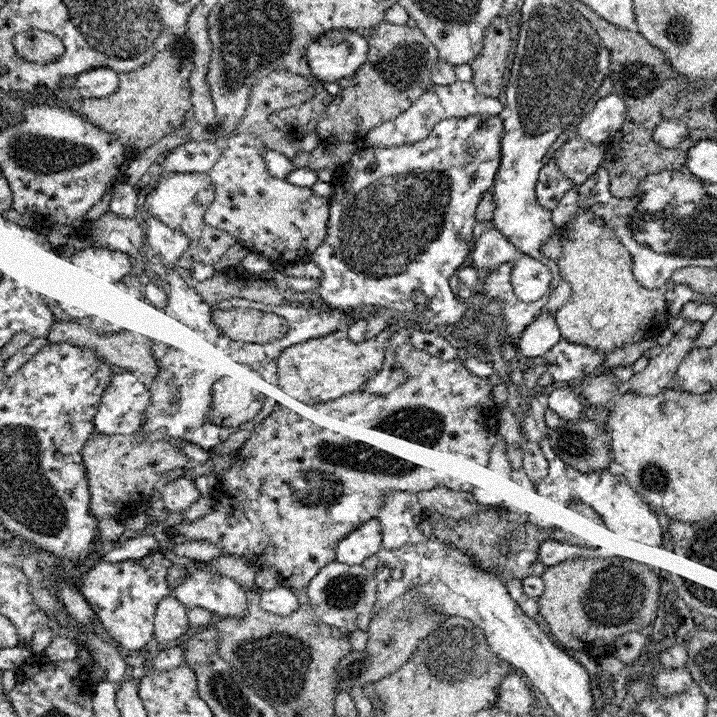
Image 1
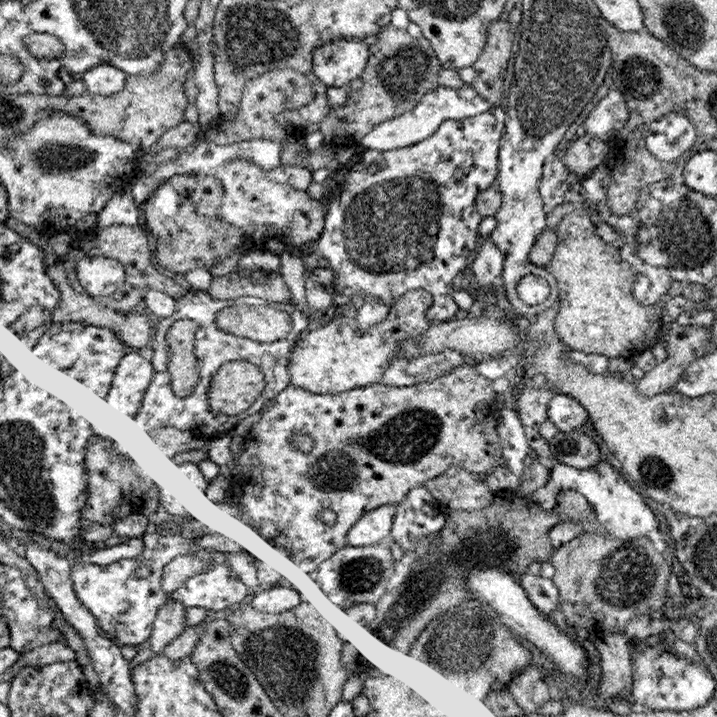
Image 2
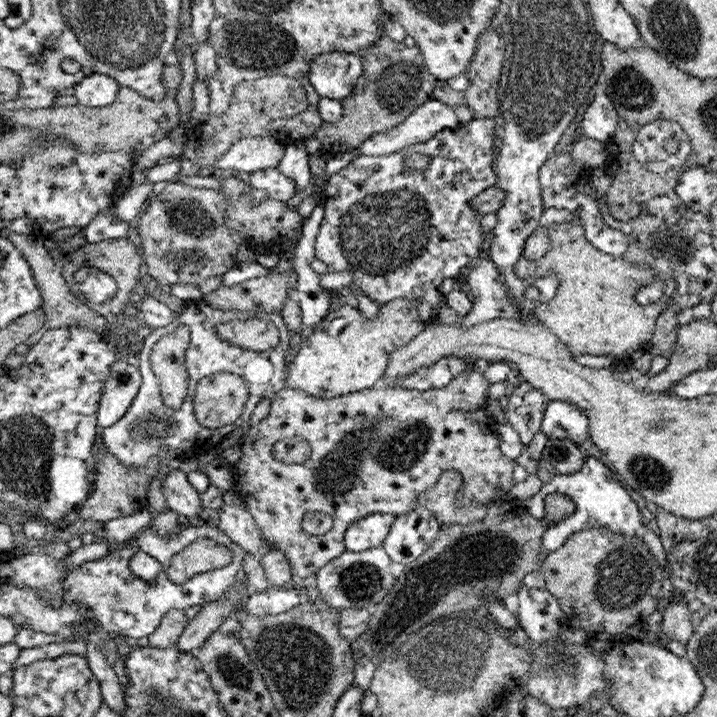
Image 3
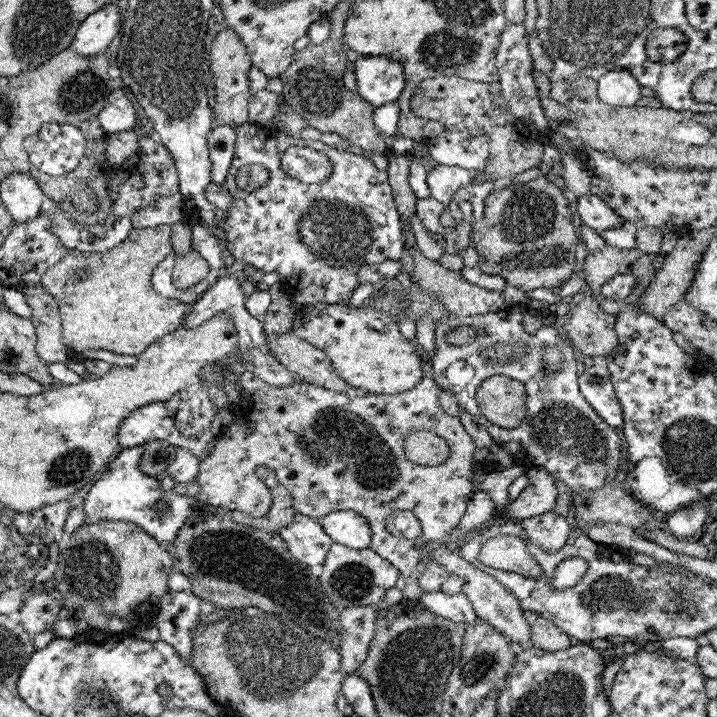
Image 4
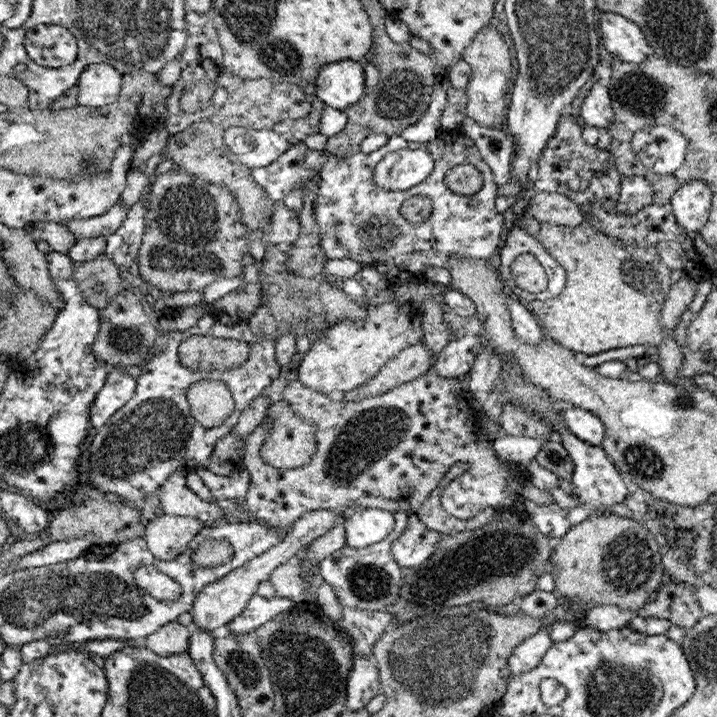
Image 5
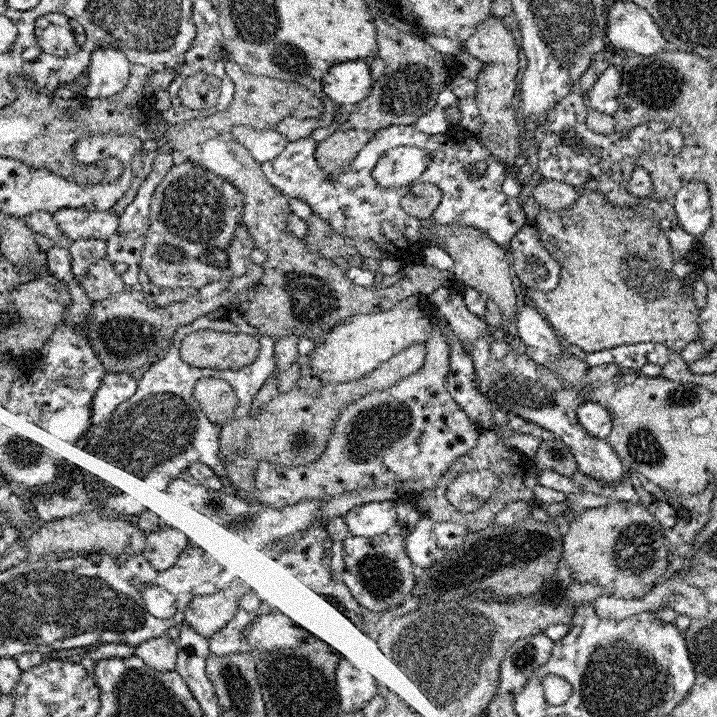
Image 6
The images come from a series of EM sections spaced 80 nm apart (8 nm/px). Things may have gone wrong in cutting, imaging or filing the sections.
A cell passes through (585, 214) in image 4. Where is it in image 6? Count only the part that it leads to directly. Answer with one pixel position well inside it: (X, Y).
(75, 224)

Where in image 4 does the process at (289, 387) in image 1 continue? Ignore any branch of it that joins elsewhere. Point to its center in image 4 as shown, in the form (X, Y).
(371, 361)

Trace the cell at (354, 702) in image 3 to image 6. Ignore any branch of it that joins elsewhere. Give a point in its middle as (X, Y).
(358, 688)

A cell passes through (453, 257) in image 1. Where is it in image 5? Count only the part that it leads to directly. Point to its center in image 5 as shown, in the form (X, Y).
(358, 220)

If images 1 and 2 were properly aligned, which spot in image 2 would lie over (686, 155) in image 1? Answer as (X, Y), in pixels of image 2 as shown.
(686, 160)

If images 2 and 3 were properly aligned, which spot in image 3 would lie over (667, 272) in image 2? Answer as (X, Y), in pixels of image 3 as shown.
(664, 276)

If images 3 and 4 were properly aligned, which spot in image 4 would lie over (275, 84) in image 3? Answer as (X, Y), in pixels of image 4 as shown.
(441, 84)

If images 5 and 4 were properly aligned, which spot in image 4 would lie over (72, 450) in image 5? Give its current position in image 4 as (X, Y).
(644, 450)

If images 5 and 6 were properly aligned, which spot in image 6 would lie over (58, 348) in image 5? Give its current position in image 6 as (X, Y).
(61, 344)

